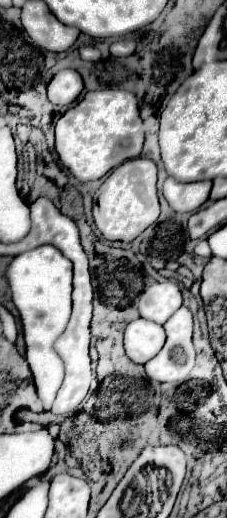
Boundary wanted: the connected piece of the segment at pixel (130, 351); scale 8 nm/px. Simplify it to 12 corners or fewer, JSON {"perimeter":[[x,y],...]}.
{"perimeter":[[148,319],[124,331],[124,349],[134,363],[162,349],[164,327]]}

